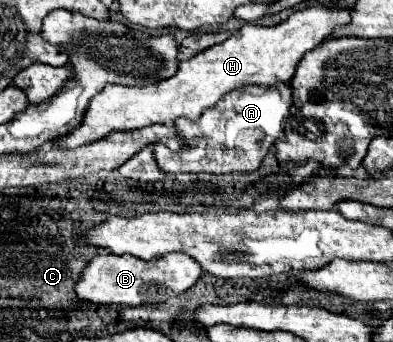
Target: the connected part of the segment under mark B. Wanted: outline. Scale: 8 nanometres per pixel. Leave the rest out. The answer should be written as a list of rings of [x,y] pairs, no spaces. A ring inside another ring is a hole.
[[[99,253],[85,267],[85,273],[75,285],[75,293],[91,303],[99,305],[145,305],[145,303],[161,303],[173,295],[185,293],[193,287],[203,275],[201,265],[189,257],[187,253],[167,253],[153,261],[141,261],[133,255],[113,255]],[[149,281],[149,285],[147,285]]]

